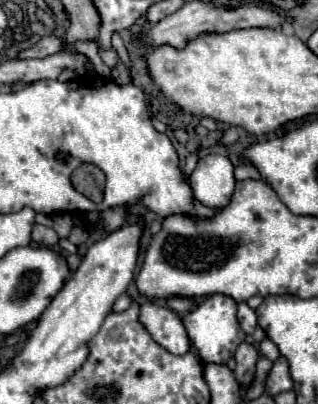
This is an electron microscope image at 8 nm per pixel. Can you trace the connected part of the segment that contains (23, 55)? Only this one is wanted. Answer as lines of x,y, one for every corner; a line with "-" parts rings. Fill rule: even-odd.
48,35
48,37
42,37
38,39
38,43
30,49
24,49
18,53
18,59
30,59
30,57
48,57
48,55
54,55
54,53
60,53
62,51
62,41
54,35

